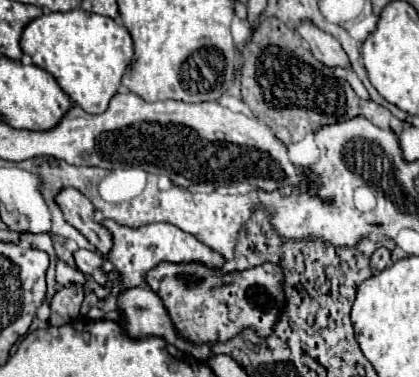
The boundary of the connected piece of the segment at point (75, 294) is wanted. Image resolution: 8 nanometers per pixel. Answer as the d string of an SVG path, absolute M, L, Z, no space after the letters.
M78 286L60 288L50 300L50 326L64 326L80 316L80 306L84 302L84 290Z

